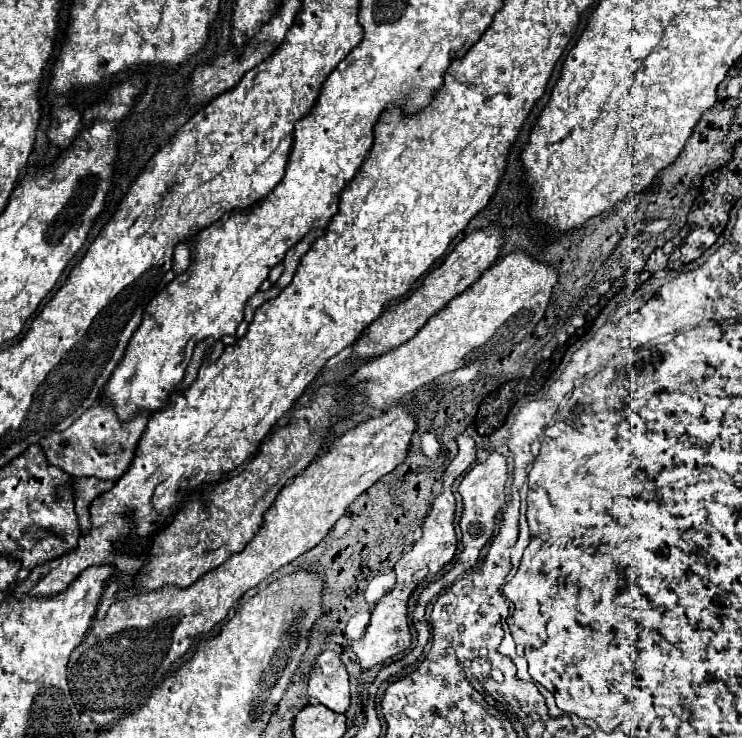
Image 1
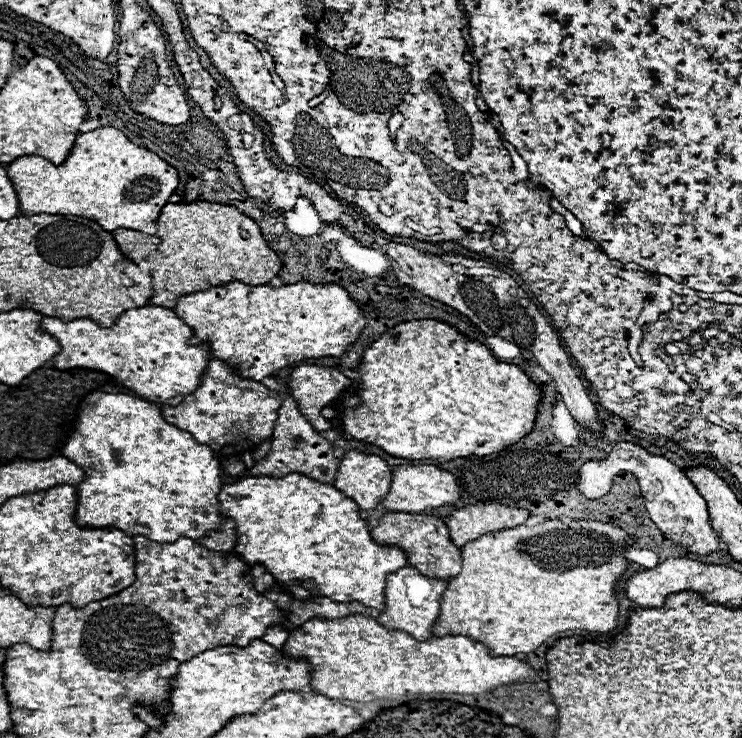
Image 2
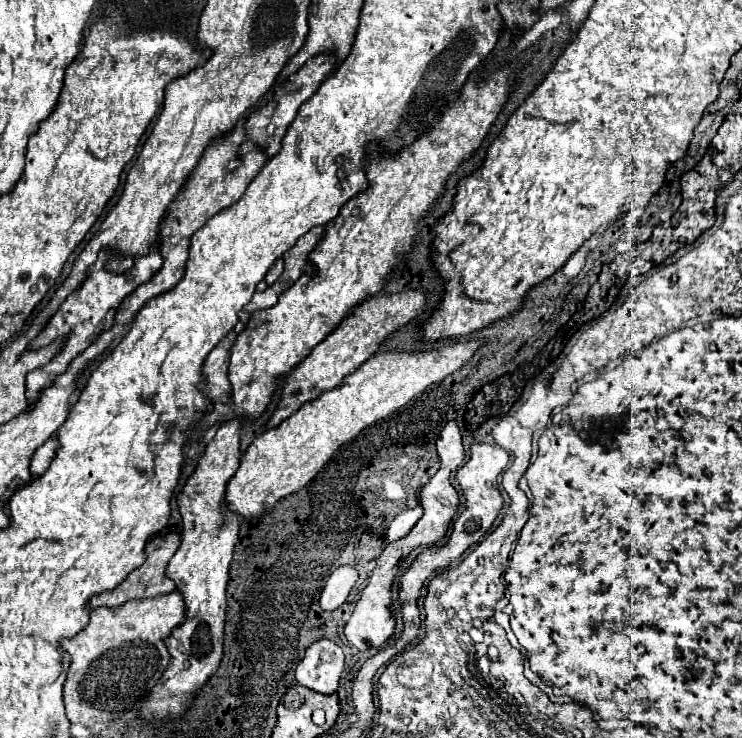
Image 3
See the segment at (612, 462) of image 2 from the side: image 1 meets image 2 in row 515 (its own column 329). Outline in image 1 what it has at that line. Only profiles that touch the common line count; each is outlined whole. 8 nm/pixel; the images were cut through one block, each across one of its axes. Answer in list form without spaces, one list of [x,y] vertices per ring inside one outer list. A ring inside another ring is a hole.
[[[324,650],[316,658],[308,676],[308,694],[314,698],[314,702],[320,702],[334,712],[348,710],[348,672],[334,650]]]

